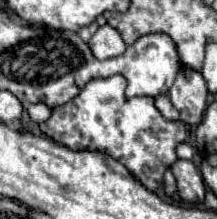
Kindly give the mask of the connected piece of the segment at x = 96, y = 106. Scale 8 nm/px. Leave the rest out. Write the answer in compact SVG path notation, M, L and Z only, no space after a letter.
M113 75L107 79L91 79L81 93L69 103L55 107L51 117L41 123L41 131L73 151L101 151L121 165L149 191L163 183L163 173L177 161L175 147L187 139L187 125L167 121L155 107L153 97L125 99L125 77Z

